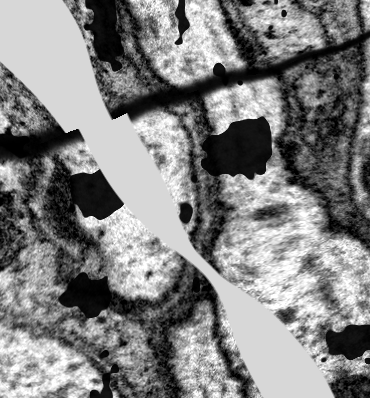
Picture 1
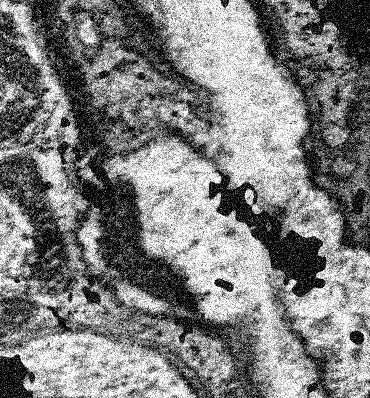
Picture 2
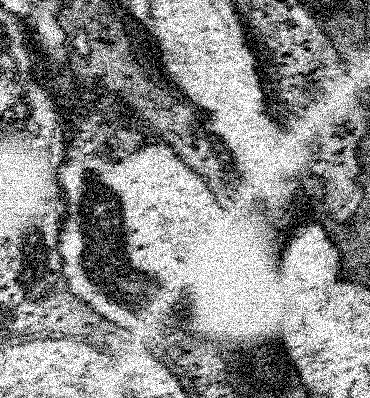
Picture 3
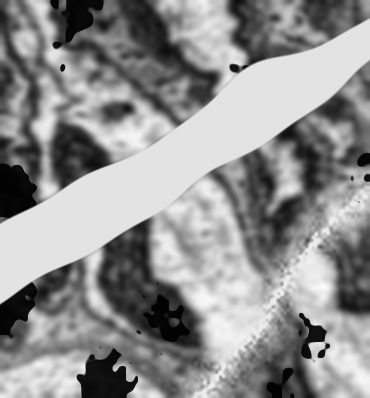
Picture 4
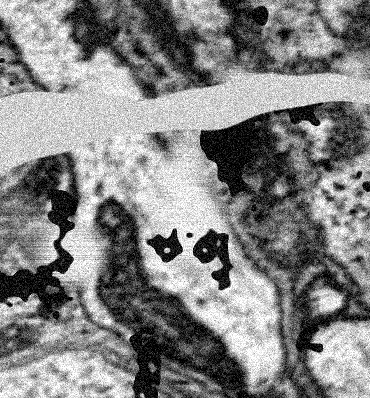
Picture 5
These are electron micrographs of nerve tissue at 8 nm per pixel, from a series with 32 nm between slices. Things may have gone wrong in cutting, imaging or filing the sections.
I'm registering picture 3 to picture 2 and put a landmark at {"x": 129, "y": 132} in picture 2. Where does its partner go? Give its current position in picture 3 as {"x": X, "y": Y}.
{"x": 118, "y": 145}

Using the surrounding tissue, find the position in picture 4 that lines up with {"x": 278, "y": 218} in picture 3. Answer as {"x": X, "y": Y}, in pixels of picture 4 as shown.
{"x": 280, "y": 242}

